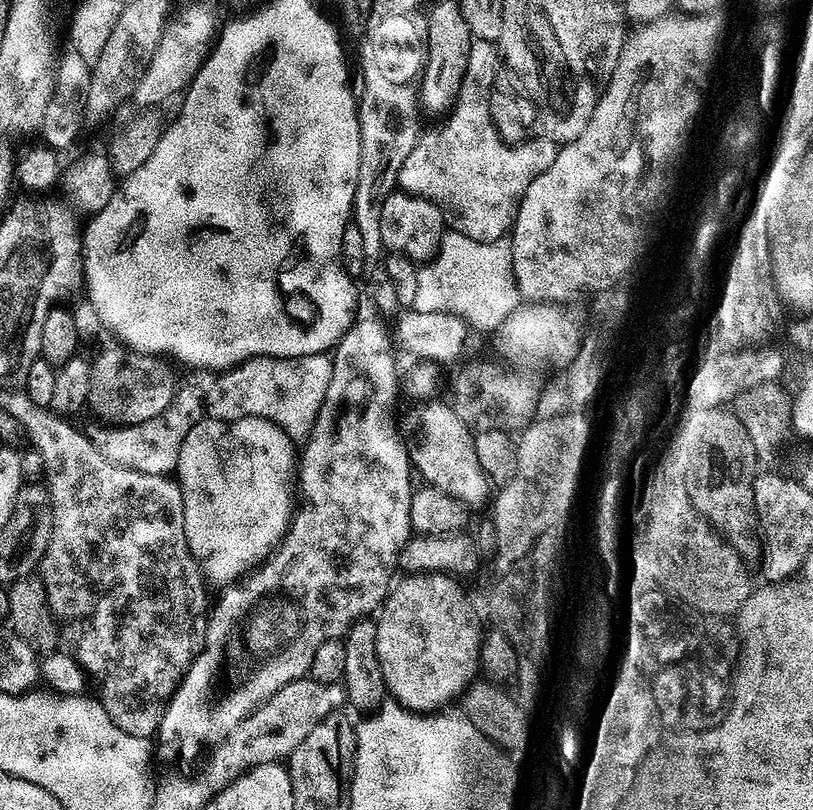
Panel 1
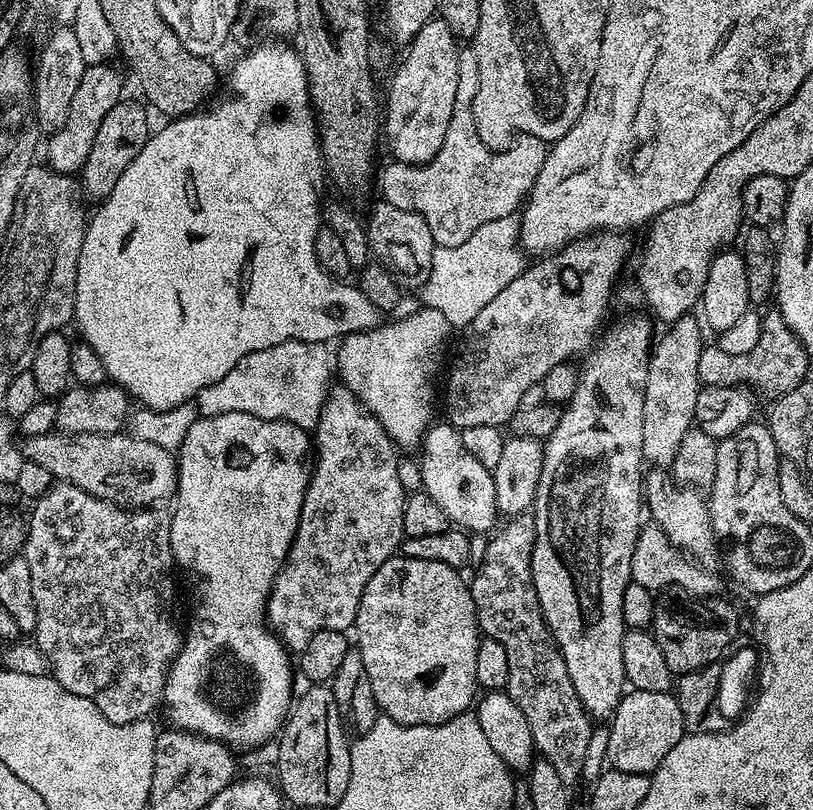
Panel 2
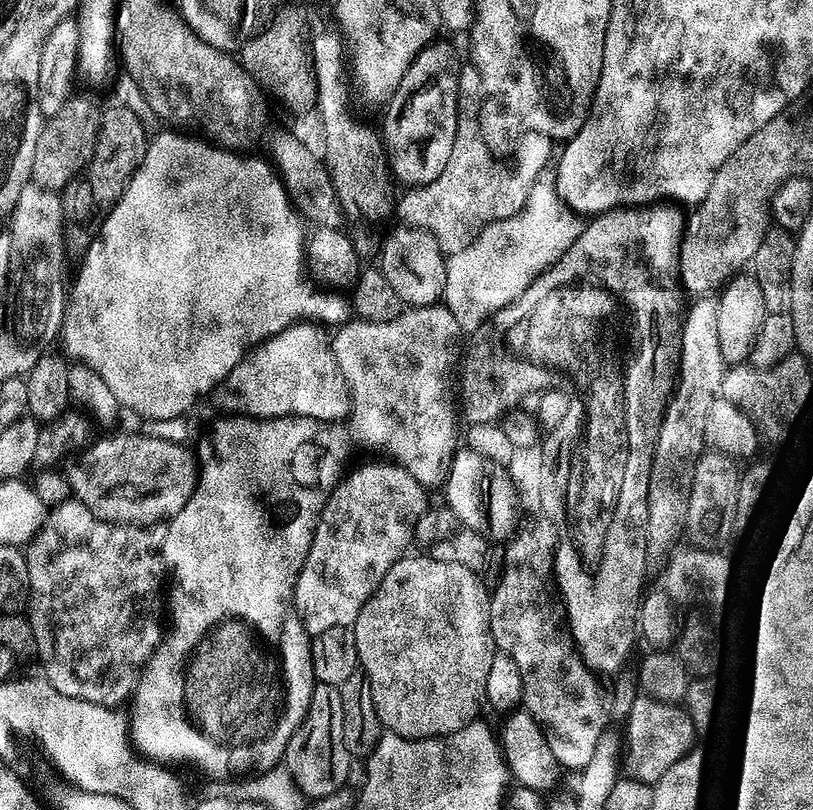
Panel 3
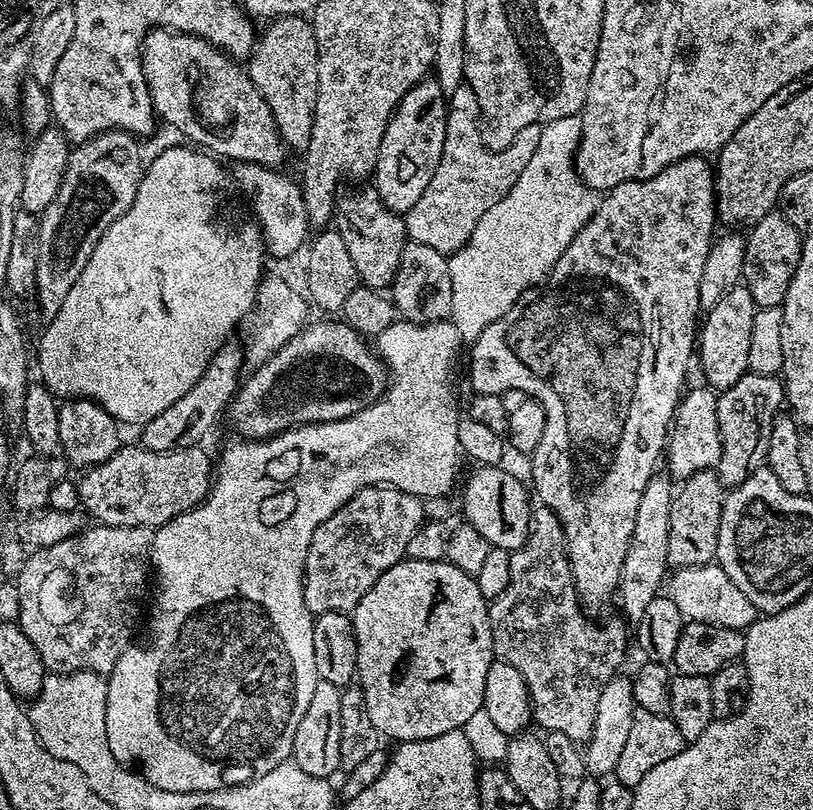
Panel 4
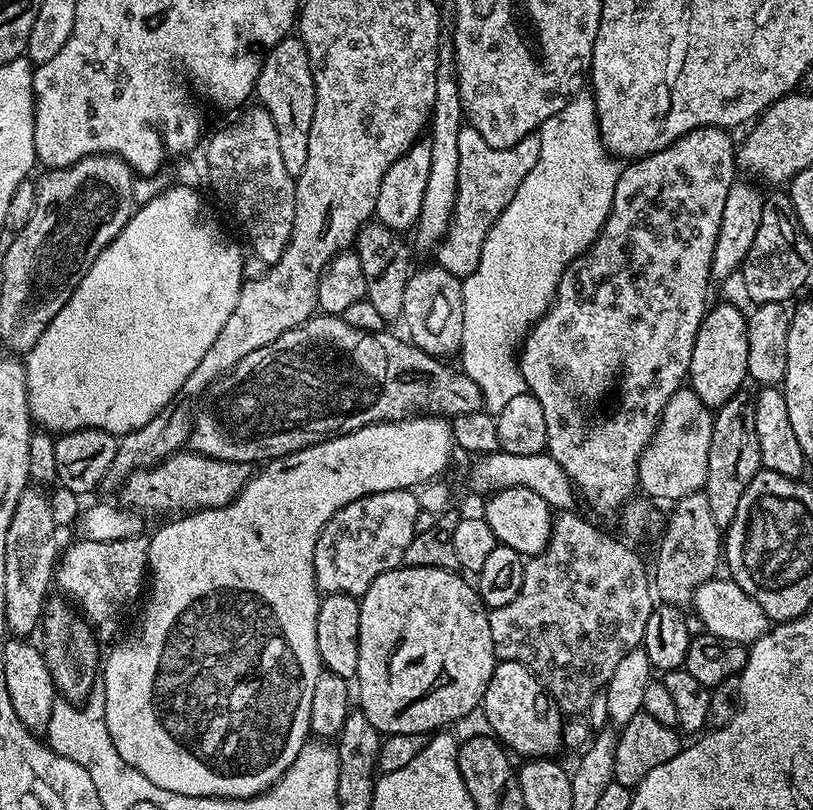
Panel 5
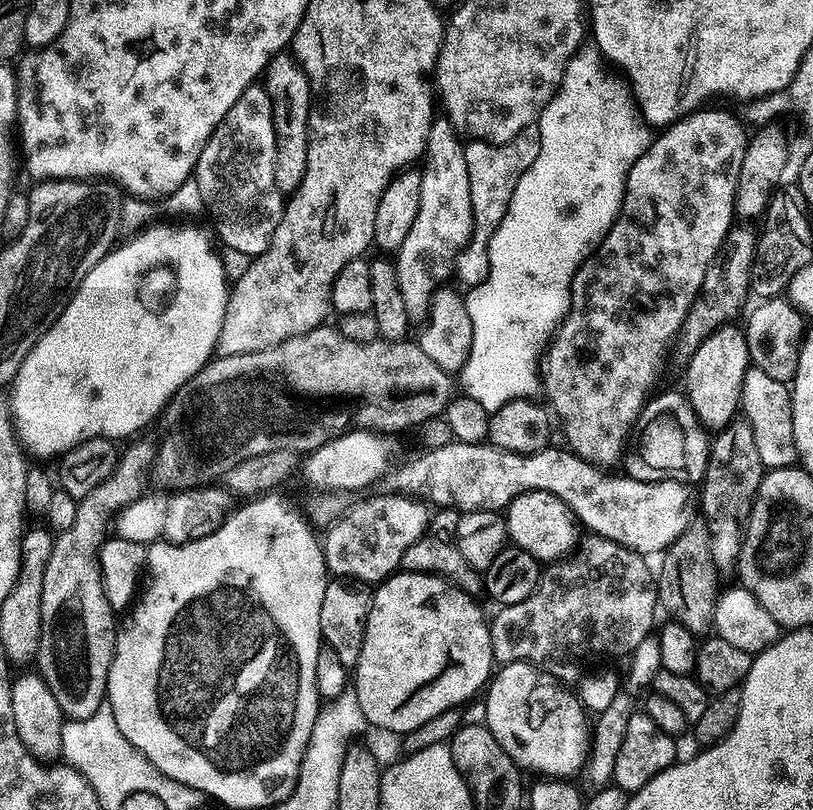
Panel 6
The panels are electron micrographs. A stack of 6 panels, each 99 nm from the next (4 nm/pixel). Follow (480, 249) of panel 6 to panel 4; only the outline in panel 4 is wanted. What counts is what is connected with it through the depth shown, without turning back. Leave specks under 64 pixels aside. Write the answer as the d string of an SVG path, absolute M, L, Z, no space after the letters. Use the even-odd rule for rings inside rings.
M467 83L460 84L458 90L454 90L452 96L447 97L448 117L446 118L446 142L442 146L442 158L438 162L438 170L434 170L434 178L430 178L430 186L426 186L426 191L414 206L410 206L408 212L403 213L404 229L408 232L408 240L414 244L430 246L433 250L445 254L451 254L459 250L464 243L474 234L474 226L490 210L490 206L495 206L497 202L502 202L506 194L510 194L510 186L518 182L518 174L526 170L526 162L530 162L534 150L538 150L538 138L542 138L541 125L526 126L518 138L506 150L501 152L491 152L480 137L480 107L476 105L476 99L472 89Z

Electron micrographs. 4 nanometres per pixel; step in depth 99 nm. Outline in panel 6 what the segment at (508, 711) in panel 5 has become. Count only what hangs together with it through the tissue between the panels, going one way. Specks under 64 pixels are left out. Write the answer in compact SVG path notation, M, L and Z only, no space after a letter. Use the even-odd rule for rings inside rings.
M505 664L489 679L486 685L486 691L483 693L482 701L486 706L486 716L484 723L494 734L494 738L498 738L498 742L502 746L502 750L506 750L506 754L510 754L510 758L521 770L525 773L537 772L535 775L540 778L572 778L576 771L583 769L588 763L588 754L592 747L592 734L590 731L590 716L583 704L575 695L572 696L560 684L555 684L550 677L547 676L547 671L541 670L539 667L531 664Z

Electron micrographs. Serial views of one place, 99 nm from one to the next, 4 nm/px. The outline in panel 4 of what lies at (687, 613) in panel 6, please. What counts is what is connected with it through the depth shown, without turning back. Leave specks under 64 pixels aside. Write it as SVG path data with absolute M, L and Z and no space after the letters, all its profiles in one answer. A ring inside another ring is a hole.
M715 471L699 472L689 476L675 489L670 506L669 556L673 569L697 568L715 561L718 550L720 506L726 495L725 487Z

